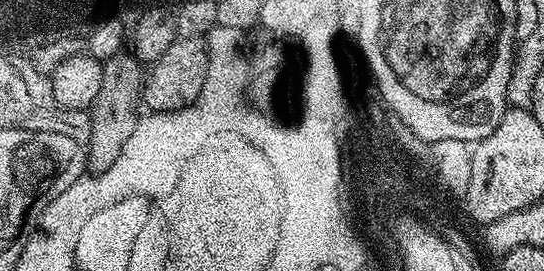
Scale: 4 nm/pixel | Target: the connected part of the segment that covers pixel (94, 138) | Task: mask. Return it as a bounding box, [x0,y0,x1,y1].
[86,50,144,176]

